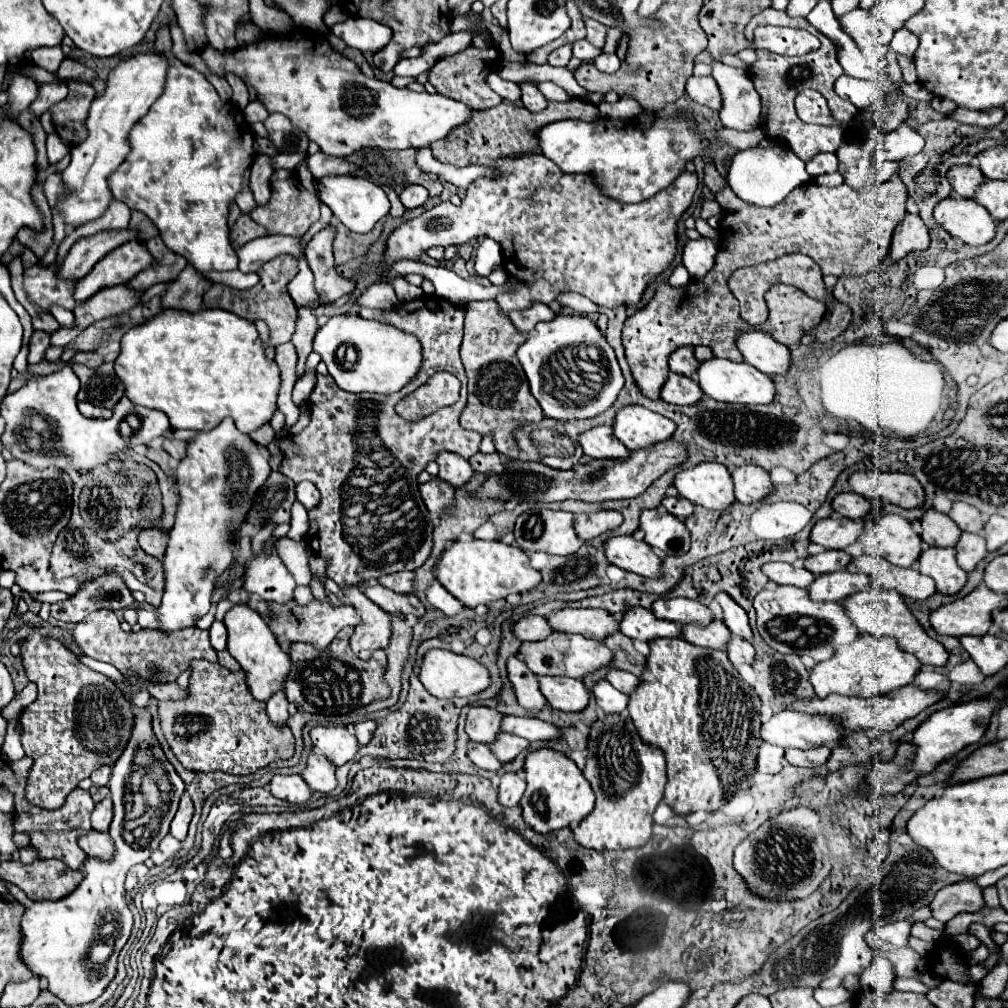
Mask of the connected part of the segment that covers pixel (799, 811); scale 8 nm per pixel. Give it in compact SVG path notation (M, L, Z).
M797 806L771 816L735 848L733 868L755 896L769 900L799 900L811 896L831 874L827 840L819 814L807 806Z

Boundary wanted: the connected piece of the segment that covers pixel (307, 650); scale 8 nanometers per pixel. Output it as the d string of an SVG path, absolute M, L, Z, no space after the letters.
M343 628L343 632L339 632L339 636L335 636L335 640L325 650L311 648L311 644L303 644L303 642L291 644L289 656L293 660L293 668L291 668L291 676L285 682L285 694L287 700L295 704L299 712L341 716L361 706L367 706L375 700L389 698L391 688L383 680L387 668L385 652L377 650L369 662L359 660L349 646L351 632L353 628Z

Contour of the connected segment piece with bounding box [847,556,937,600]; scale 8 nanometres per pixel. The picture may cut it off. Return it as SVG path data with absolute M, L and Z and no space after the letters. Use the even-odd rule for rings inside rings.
M861 556L851 560L847 566L849 572L863 572L871 576L873 572L879 572L879 588L881 590L897 590L901 596L909 596L913 600L927 600L933 596L935 582L929 576L923 576L915 568L899 568L891 566L883 558L873 558L873 556Z

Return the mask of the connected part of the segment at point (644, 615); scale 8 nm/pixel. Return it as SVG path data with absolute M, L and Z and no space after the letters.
M629 608L621 620L621 632L631 640L651 642L657 638L681 638L681 628L675 622L659 620L645 608Z

